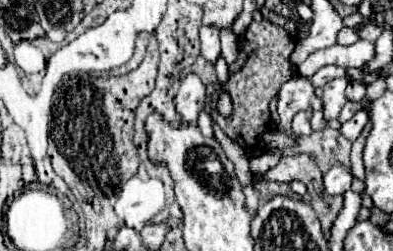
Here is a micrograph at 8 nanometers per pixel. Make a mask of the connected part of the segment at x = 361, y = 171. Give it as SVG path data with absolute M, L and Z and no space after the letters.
M371 121L363 127L361 135L355 139L353 143L353 151L351 151L351 169L353 169L353 175L357 179L363 179L365 177L365 167L363 167L363 145L365 145L365 137L371 129Z

